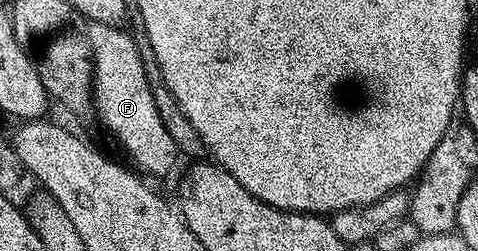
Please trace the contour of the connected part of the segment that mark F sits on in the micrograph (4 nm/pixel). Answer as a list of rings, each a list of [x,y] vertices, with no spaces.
[[[93,25],[90,37],[94,114],[100,117],[101,124],[110,133],[116,134],[121,148],[132,157],[133,167],[139,168],[145,175],[170,173],[178,159],[178,151],[170,132],[166,132],[166,124],[162,124],[162,116],[158,116],[158,108],[146,80],[146,68],[142,64],[142,56],[138,56],[132,34],[120,26]]]

